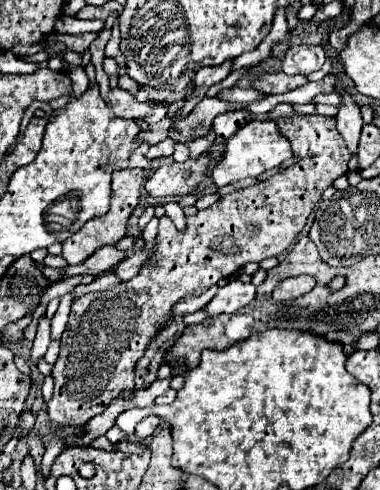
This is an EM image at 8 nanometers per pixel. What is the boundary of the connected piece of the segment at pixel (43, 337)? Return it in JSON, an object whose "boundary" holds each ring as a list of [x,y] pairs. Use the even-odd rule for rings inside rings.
{"boundary":[[[42,316],[40,324],[38,324],[38,334],[34,338],[34,346],[30,350],[30,362],[32,364],[38,364],[38,360],[44,358],[46,348],[48,348],[50,342],[52,342],[52,338],[50,338],[50,320],[46,316]]]}

